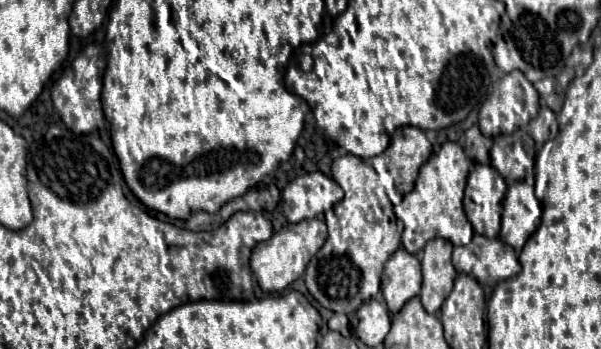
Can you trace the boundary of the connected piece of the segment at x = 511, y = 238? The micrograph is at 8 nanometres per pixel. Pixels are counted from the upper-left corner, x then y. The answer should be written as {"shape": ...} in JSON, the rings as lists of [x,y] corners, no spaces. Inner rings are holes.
{"shape":[[[525,181],[513,183],[503,201],[499,239],[509,243],[517,253],[541,223],[541,201]]]}

